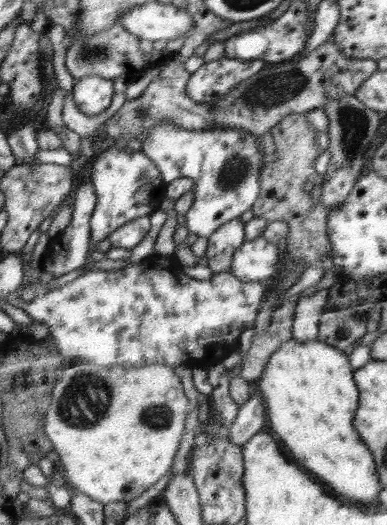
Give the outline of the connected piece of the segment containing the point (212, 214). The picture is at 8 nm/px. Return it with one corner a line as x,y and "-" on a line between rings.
166,120
154,126
142,142
143,154
154,162
164,184
180,178
194,180
195,202
185,215
189,234
196,234
198,238
210,237
228,221
241,218
260,198
260,175
266,163
263,152
258,150
258,137
231,129
188,131
172,126
172,122

